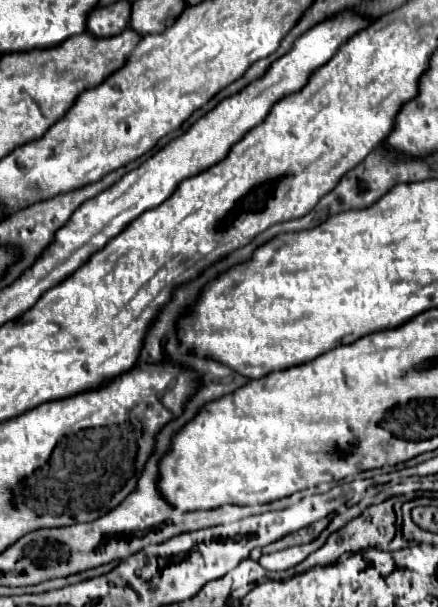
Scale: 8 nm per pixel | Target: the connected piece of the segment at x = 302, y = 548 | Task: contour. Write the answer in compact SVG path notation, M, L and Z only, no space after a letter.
M322 533L318 539L314 539L312 543L306 543L306 545L298 545L298 547L290 547L290 549L284 549L284 551L278 551L278 553L270 553L270 555L262 555L260 557L260 565L268 571L284 571L284 569L290 569L298 563L302 563L310 553L314 553L316 549L320 549L326 541L326 535L328 533Z

